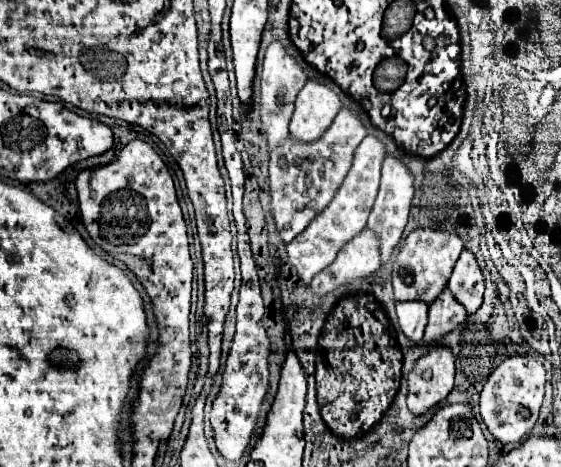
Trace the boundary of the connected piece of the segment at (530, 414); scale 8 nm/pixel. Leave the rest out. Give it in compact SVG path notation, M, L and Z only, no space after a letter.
M508 358L486 380L480 392L480 416L490 434L500 444L522 444L538 422L540 404L544 398L544 366L532 358Z

